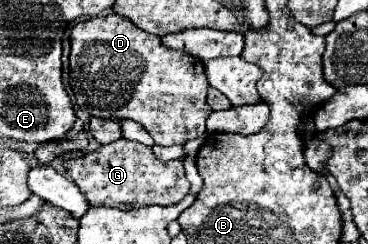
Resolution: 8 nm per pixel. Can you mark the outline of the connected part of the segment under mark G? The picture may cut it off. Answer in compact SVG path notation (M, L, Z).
M119 138L111 144L99 146L85 156L63 160L63 166L71 180L81 188L91 206L109 206L109 208L141 208L141 206L171 206L183 200L189 192L189 182L185 178L183 162L159 162L149 146L135 144L131 140Z

